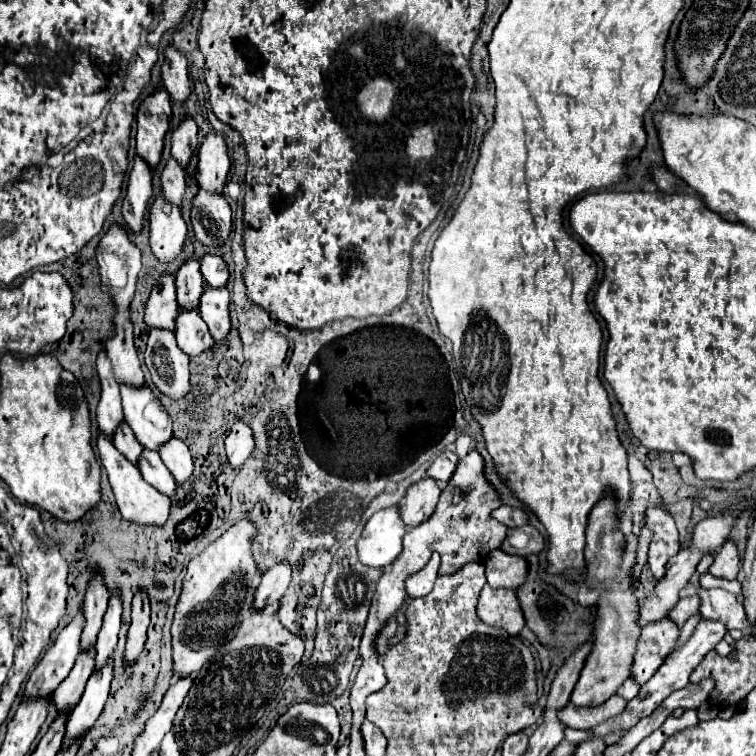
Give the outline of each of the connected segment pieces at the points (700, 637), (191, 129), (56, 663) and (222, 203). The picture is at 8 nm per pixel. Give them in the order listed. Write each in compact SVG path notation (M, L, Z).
M702 620L702 622L698 624L696 632L690 636L690 640L688 640L682 648L678 648L676 652L672 652L672 654L666 658L666 662L658 668L658 672L640 688L640 694L628 702L626 710L624 710L620 716L616 716L614 720L606 722L606 734L632 728L632 726L634 726L636 722L640 722L644 716L650 716L650 714L664 702L664 698L668 698L672 692L684 688L684 686L688 684L688 678L690 678L690 674L694 672L694 668L704 660L704 656L706 656L710 650L714 650L714 646L724 638L724 634L726 634L724 624L712 622L712 620Z
M184 118L180 122L180 126L172 132L172 156L176 158L176 162L186 170L190 160L192 160L192 154L198 146L198 136L196 136L198 128L196 128L196 122L192 118Z
M80 610L80 614L74 616L74 620L58 634L56 642L48 648L42 662L32 670L22 700L36 700L40 696L50 696L60 686L60 680L68 676L72 664L76 662L82 628L84 628L84 616Z
M200 190L192 202L190 214L196 240L200 240L204 246L222 246L230 238L234 218L224 196Z

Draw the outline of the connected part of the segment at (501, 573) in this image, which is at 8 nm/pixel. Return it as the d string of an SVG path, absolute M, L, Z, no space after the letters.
M494 550L486 558L486 578L492 588L516 590L528 576L528 560Z

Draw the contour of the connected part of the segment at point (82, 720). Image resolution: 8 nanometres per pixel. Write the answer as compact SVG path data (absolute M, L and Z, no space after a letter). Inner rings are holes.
M112 658L100 672L90 676L80 704L72 710L70 720L66 722L66 734L60 752L64 752L64 748L70 748L72 744L76 744L76 740L84 738L90 732L90 728L102 714L102 708L108 698L110 682L112 682Z

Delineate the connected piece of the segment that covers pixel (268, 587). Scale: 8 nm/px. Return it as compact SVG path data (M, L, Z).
M282 560L280 564L274 564L268 572L262 574L262 582L256 590L256 598L254 598L254 606L258 610L274 606L286 592L288 584L290 584L290 572L292 568L288 566L286 560Z

